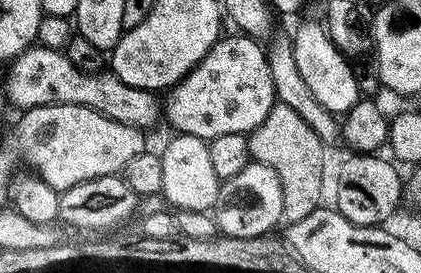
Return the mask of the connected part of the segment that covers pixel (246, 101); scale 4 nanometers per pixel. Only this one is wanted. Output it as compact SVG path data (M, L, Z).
M241 32L233 33L220 37L194 70L165 91L164 118L170 121L171 131L207 140L225 136L227 132L249 135L250 131L264 124L268 112L272 112L276 99L272 68L268 68L267 47L257 38L250 38Z

